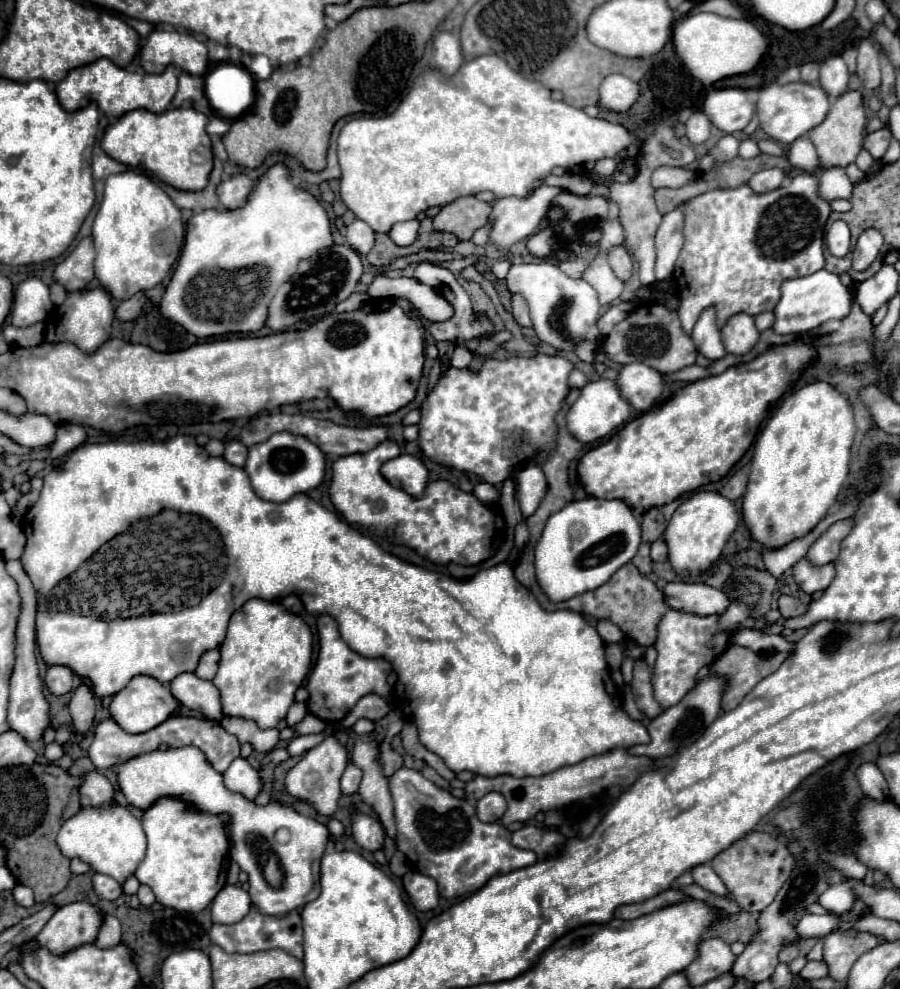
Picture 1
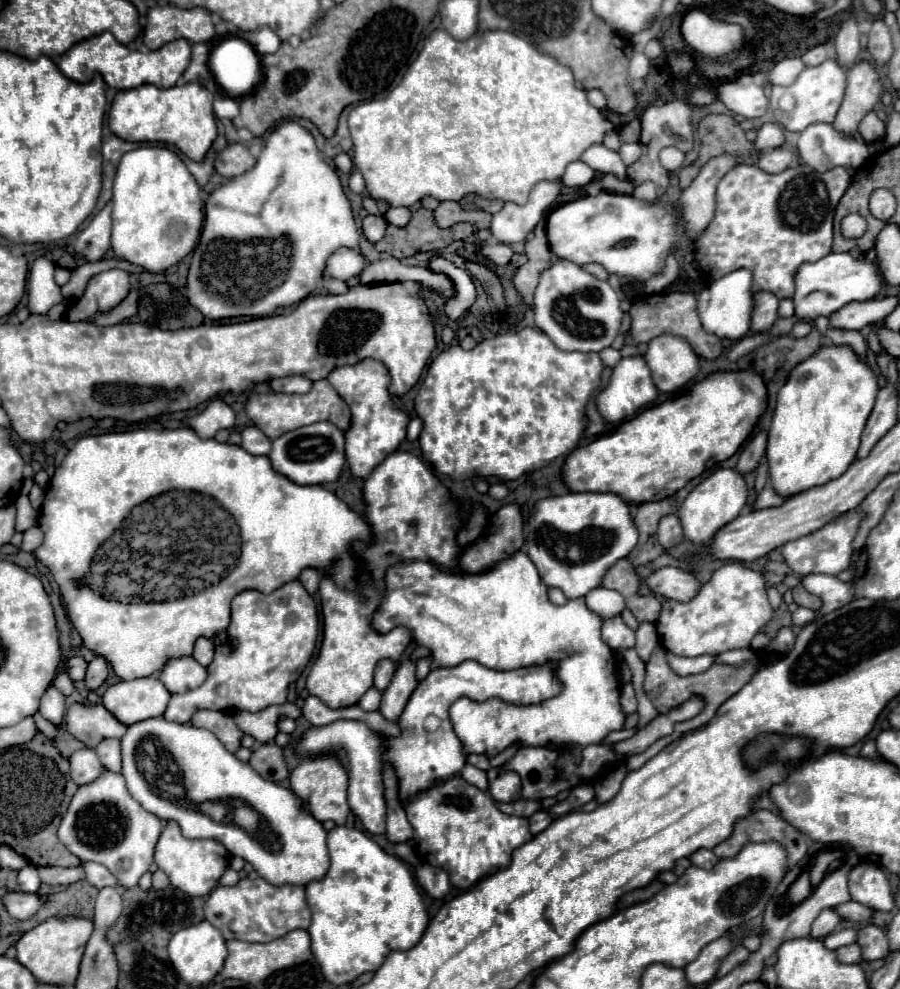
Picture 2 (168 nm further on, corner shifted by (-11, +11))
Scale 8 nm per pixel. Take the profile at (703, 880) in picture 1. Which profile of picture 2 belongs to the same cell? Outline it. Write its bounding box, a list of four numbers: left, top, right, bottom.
[689,849,719,869]

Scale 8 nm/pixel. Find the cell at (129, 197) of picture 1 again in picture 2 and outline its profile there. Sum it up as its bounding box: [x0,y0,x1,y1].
[111,147,203,273]

